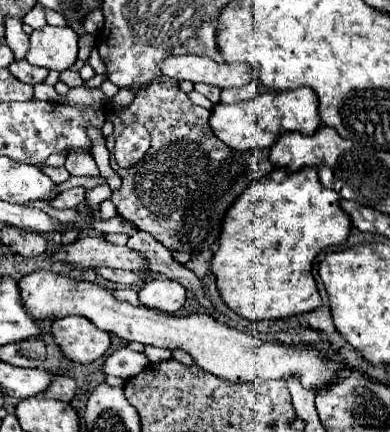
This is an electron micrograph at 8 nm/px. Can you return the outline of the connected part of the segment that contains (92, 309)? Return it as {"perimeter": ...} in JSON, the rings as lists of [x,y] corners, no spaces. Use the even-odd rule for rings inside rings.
{"perimeter":[[[34,271],[20,279],[18,283],[20,301],[32,321],[80,315],[92,321],[98,329],[116,335],[124,341],[138,341],[142,345],[162,347],[162,349],[182,349],[192,355],[194,363],[204,371],[230,381],[230,383],[248,383],[248,381],[270,381],[270,379],[290,379],[298,377],[300,385],[308,391],[328,389],[336,383],[340,375],[346,371],[354,371],[348,361],[334,353],[334,351],[318,351],[310,345],[278,345],[278,343],[264,343],[238,329],[226,327],[224,323],[212,319],[206,313],[190,313],[184,317],[170,315],[158,309],[150,309],[144,305],[130,305],[126,301],[118,301],[114,291],[100,287],[90,281],[76,281],[68,275],[52,273],[52,271]]]}

